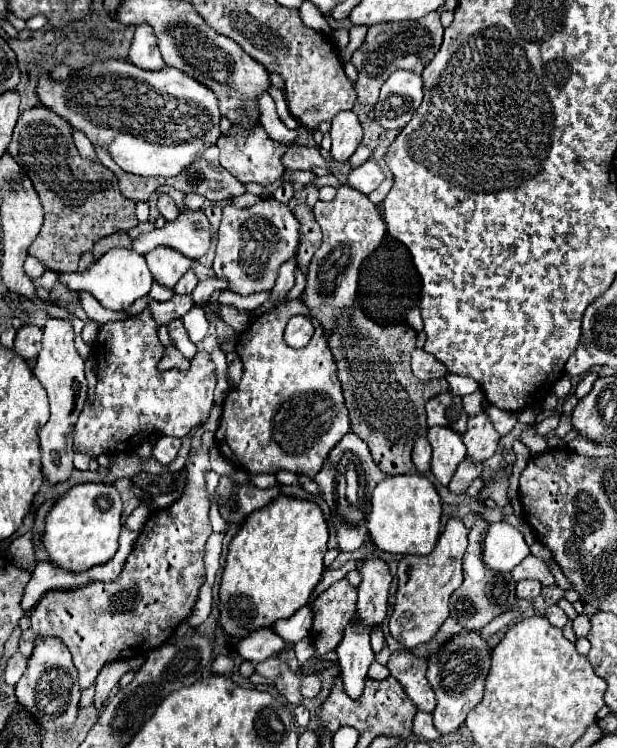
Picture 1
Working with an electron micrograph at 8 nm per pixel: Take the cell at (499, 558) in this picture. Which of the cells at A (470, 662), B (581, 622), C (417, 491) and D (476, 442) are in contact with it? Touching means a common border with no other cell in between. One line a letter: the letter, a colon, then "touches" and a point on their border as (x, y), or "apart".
A: apart
B: apart
C: apart
D: apart

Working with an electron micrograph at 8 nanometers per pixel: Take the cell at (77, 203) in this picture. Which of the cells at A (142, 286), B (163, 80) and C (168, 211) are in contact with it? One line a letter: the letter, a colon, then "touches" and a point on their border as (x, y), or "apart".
A: touches (68, 272)
B: touches (58, 115)
C: apart

